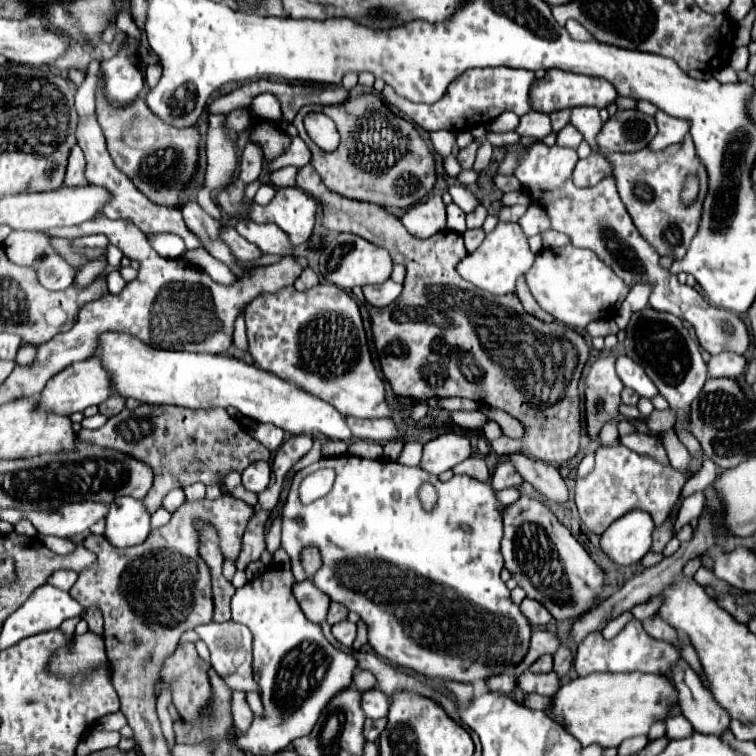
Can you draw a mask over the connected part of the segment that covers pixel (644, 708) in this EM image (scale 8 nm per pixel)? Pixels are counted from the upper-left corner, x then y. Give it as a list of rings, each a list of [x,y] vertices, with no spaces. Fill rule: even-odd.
[[[593,673],[587,677],[577,677],[563,685],[553,695],[553,717],[557,723],[561,723],[583,747],[587,745],[601,745],[607,747],[619,747],[621,741],[635,737],[635,735],[647,735],[651,725],[657,721],[665,721],[671,713],[671,709],[677,705],[677,689],[665,675],[647,675],[647,673]]]

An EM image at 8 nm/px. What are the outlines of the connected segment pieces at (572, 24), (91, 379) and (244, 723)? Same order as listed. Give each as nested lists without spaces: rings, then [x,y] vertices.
[[[569,21],[569,23],[565,25],[565,29],[567,29],[567,33],[569,33],[571,37],[575,37],[577,41],[589,41],[589,39],[591,39],[591,35],[589,35],[577,21]]]
[[[89,357],[85,361],[69,365],[67,369],[63,369],[55,377],[51,377],[47,387],[39,395],[39,405],[45,411],[55,411],[55,413],[61,413],[61,415],[71,415],[75,411],[85,411],[85,407],[101,405],[111,395],[115,395],[113,381],[107,375],[105,367],[101,365],[101,359],[99,357]]]
[[[231,689],[231,713],[233,713],[233,721],[235,721],[237,729],[247,731],[247,727],[253,721],[253,711],[249,709],[249,705],[245,701],[245,693]]]

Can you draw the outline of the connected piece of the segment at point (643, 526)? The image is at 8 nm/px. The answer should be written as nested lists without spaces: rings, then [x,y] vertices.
[[[633,509],[613,521],[601,535],[603,551],[619,565],[631,565],[641,561],[653,543],[653,519],[641,509]]]

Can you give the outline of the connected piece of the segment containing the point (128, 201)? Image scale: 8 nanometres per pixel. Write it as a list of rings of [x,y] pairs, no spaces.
[[[89,115],[89,117],[77,117],[77,145],[83,149],[85,153],[85,159],[87,159],[87,181],[93,183],[93,185],[105,185],[111,193],[113,193],[113,199],[109,205],[105,205],[105,211],[103,215],[109,217],[109,219],[133,219],[133,223],[147,235],[151,237],[151,233],[175,233],[179,237],[185,239],[185,245],[187,249],[199,249],[203,247],[201,239],[189,231],[189,227],[185,225],[183,217],[181,217],[181,211],[173,209],[173,207],[165,207],[165,205],[153,205],[145,195],[141,195],[137,191],[137,187],[133,185],[133,181],[129,181],[129,177],[125,177],[125,173],[121,173],[111,157],[109,157],[109,151],[105,147],[105,137],[101,133],[101,127],[97,125],[97,117],[95,115]]]

